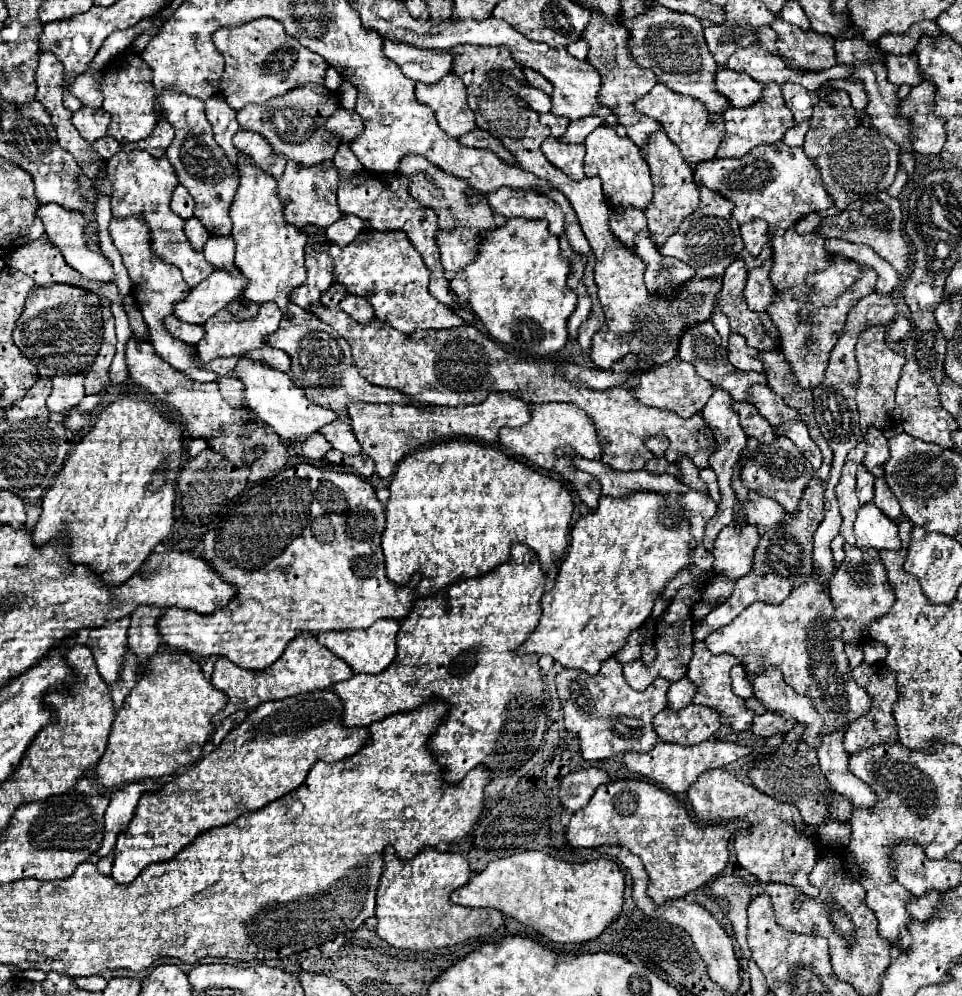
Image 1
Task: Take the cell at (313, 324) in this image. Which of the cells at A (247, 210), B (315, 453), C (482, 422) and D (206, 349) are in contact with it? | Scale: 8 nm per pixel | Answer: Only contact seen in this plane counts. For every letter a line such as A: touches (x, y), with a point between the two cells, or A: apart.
A: touches (287, 311)
B: touches (326, 439)
C: touches (375, 402)
D: touches (274, 332)

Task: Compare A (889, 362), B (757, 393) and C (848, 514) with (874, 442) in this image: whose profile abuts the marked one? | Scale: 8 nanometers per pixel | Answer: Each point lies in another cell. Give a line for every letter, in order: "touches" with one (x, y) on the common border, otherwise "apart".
A: touches (874, 427)
B: apart
C: touches (865, 450)

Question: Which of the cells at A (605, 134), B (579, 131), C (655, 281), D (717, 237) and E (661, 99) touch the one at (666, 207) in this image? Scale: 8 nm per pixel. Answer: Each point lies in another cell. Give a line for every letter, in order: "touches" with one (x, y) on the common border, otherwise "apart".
A: touches (649, 174)
B: apart
C: touches (650, 240)
D: touches (686, 216)
E: touches (678, 148)

